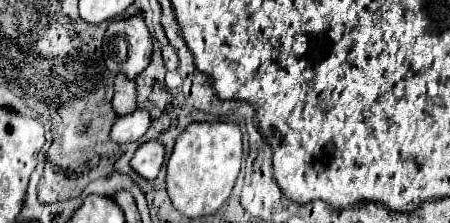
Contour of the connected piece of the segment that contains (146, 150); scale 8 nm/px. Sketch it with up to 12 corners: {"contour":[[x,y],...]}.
{"contour":[[144,142],[130,166],[146,180],[154,180],[164,162],[164,146]]}

